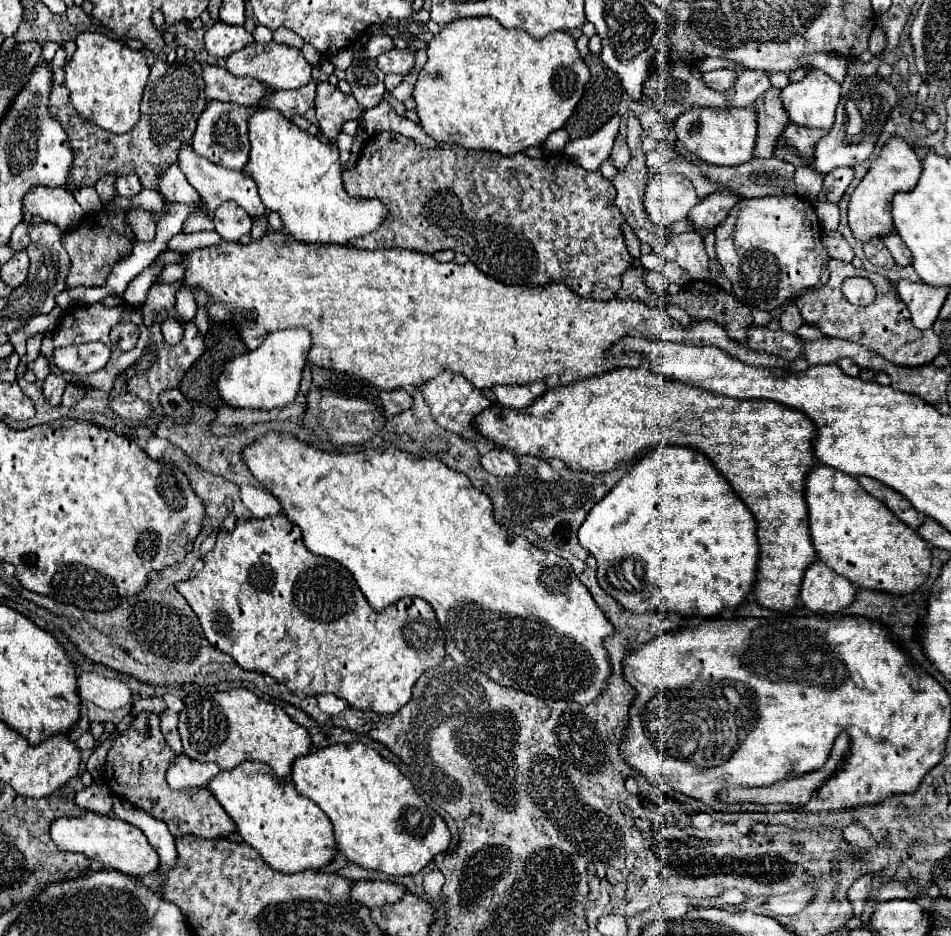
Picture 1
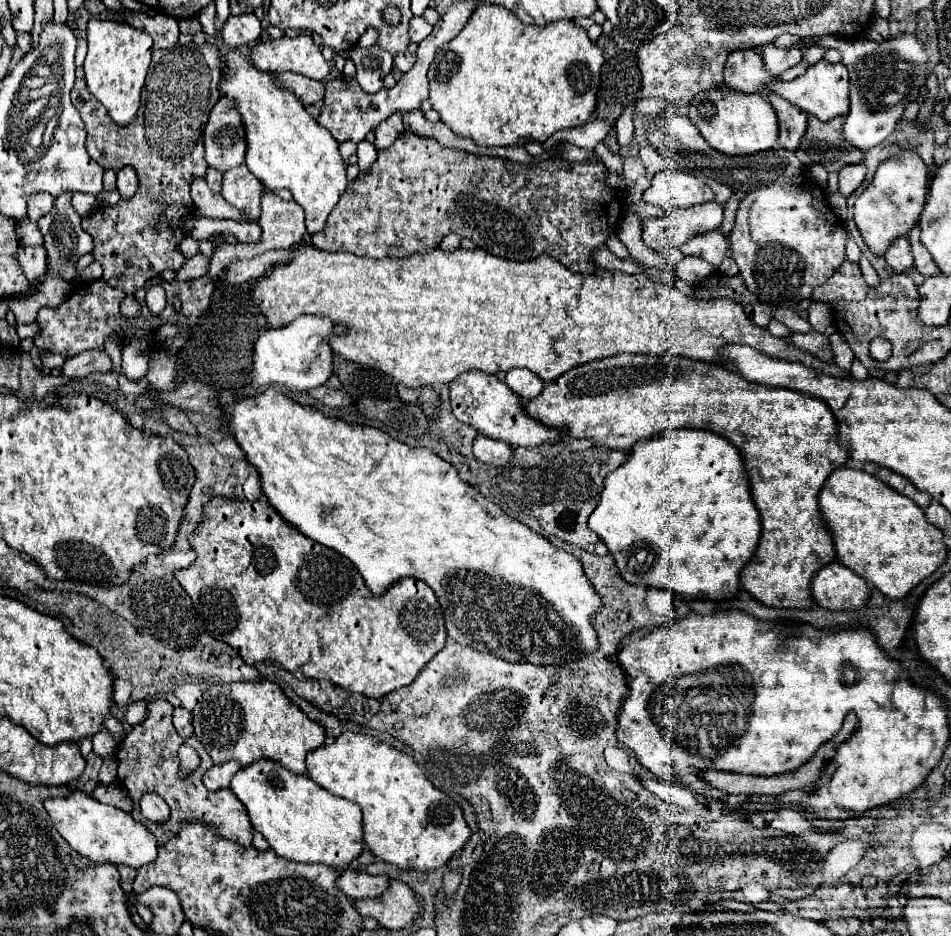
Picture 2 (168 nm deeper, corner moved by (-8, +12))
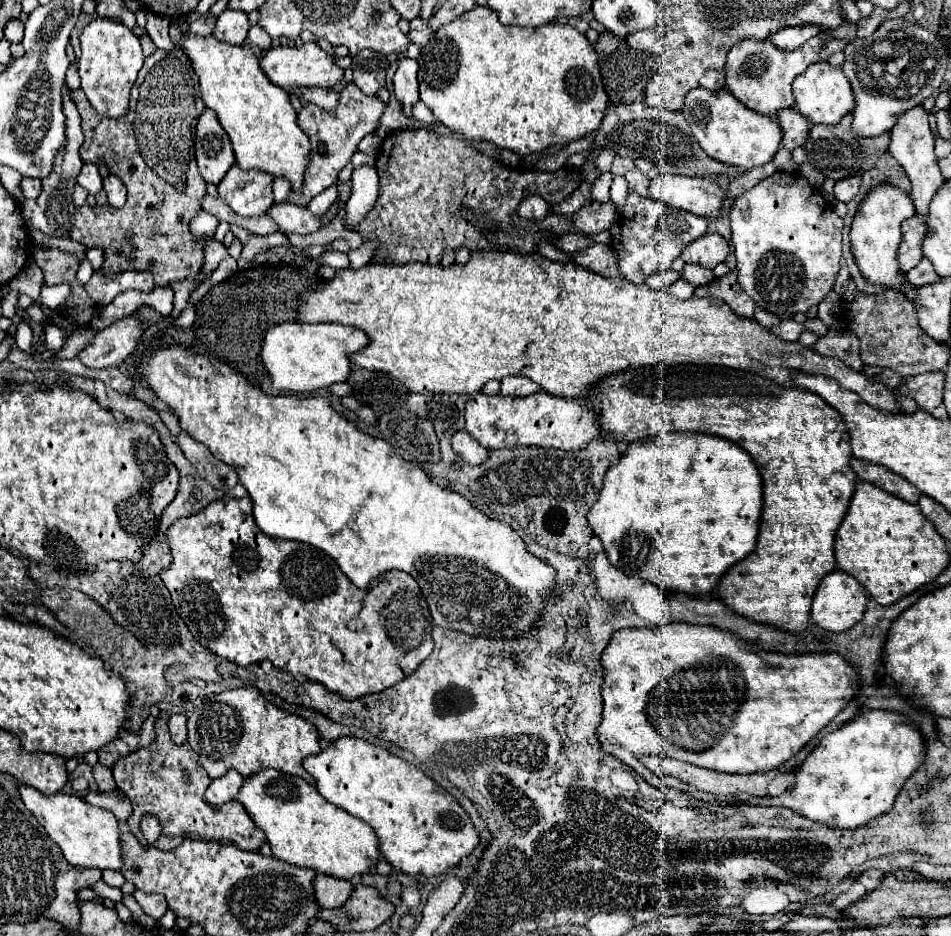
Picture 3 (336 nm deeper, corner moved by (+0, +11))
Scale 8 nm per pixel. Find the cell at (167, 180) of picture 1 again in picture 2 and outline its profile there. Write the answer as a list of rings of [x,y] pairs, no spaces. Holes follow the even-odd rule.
[[[197,178],[193,180],[191,198],[195,202],[197,212],[205,218],[225,218],[225,220],[237,220],[237,222],[247,220],[245,214],[235,210],[231,204],[227,204],[223,196],[211,192],[205,180],[197,180]]]

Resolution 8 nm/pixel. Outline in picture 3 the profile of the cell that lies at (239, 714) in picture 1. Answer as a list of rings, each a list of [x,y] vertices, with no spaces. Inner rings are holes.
[[[243,687],[215,695],[189,715],[187,729],[187,741],[193,751],[197,751],[199,761],[211,779],[221,777],[227,769],[237,769],[243,777],[249,777],[261,769],[273,767],[313,783],[301,763],[307,755],[321,751],[315,725],[275,707],[257,687]]]

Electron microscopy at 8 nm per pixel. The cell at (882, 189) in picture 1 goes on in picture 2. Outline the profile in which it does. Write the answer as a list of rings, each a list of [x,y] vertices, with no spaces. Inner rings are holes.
[[[903,152],[901,156],[885,160],[877,168],[873,182],[857,198],[853,206],[855,224],[863,236],[865,246],[873,254],[883,256],[893,244],[893,240],[907,236],[909,230],[917,224],[927,200],[927,172],[929,168],[921,162],[921,158],[915,152]]]

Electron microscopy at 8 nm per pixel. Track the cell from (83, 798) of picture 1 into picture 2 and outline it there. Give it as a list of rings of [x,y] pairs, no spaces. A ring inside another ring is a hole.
[[[113,782],[113,784],[99,784],[91,796],[103,804],[109,804],[109,806],[115,806],[115,808],[121,808],[125,812],[131,812],[133,810],[133,802],[129,798],[129,792],[125,790],[125,786],[121,786],[121,782]]]

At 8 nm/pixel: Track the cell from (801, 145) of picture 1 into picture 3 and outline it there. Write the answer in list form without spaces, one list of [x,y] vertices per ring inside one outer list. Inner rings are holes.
[[[847,113],[841,123],[837,125],[813,125],[811,133],[803,145],[807,151],[807,161],[821,171],[825,177],[831,177],[835,181],[849,177],[849,175],[863,175],[865,171],[873,169],[879,155],[887,151],[887,145],[891,141],[891,133],[879,135],[879,137],[869,137],[869,139],[859,139],[851,133],[851,113]]]

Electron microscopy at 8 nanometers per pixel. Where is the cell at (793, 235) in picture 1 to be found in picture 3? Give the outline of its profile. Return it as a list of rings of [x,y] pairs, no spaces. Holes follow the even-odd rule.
[[[775,171],[771,177],[757,183],[735,199],[731,213],[731,245],[737,257],[737,281],[741,289],[755,301],[757,307],[791,319],[795,313],[805,313],[809,307],[819,305],[833,289],[841,265],[841,233],[843,219],[835,215],[825,197],[807,183],[805,177]]]

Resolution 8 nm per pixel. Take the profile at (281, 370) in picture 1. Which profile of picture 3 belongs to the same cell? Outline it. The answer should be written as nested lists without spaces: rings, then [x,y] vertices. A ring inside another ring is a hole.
[[[287,321],[265,333],[261,359],[271,377],[273,389],[285,393],[307,393],[345,381],[349,375],[347,355],[363,349],[367,341],[367,335],[357,327],[347,327],[341,323],[303,325]]]

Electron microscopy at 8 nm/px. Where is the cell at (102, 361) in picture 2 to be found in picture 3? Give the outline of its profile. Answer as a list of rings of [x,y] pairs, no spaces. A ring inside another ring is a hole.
[[[137,315],[119,319],[97,333],[97,337],[87,345],[77,357],[89,369],[103,369],[111,365],[121,365],[137,347],[141,337],[141,327]]]

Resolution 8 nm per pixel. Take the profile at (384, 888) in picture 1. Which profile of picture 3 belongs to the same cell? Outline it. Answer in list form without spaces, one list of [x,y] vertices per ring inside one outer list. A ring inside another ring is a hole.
[[[317,875],[315,877],[315,893],[317,903],[323,909],[335,909],[347,903],[349,895],[353,893],[353,881],[337,879],[333,875]]]

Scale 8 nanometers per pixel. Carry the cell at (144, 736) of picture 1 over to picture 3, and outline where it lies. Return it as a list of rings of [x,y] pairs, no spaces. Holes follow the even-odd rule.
[[[161,711],[155,719],[155,741],[149,747],[141,747],[137,751],[131,751],[123,759],[119,759],[113,767],[113,777],[117,783],[117,789],[123,791],[133,805],[133,813],[127,819],[129,831],[137,837],[137,841],[147,847],[149,843],[141,835],[139,819],[145,813],[155,813],[161,819],[163,833],[153,843],[157,849],[173,849],[177,847],[187,835],[203,841],[227,841],[243,851],[255,851],[259,845],[265,843],[265,835],[261,829],[255,827],[251,817],[245,813],[245,807],[239,801],[223,803],[221,807],[213,807],[205,801],[203,793],[209,783],[207,771],[201,767],[197,753],[189,747],[189,743],[175,745],[173,739],[169,739],[167,729],[169,713]],[[185,771],[189,773],[189,779],[185,777]]]

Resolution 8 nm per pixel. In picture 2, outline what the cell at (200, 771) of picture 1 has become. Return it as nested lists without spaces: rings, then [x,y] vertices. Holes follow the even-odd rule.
[[[225,762],[221,766],[213,766],[205,776],[203,776],[203,784],[209,788],[209,790],[223,790],[223,788],[229,788],[231,784],[231,778],[241,770],[241,764],[239,762]]]

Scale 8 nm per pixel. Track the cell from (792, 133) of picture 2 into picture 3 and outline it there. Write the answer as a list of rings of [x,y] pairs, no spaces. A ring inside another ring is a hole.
[[[785,109],[785,111],[777,111],[777,121],[783,129],[783,141],[781,145],[789,151],[801,147],[809,135],[809,129],[811,129],[811,123],[799,115],[795,109]]]

